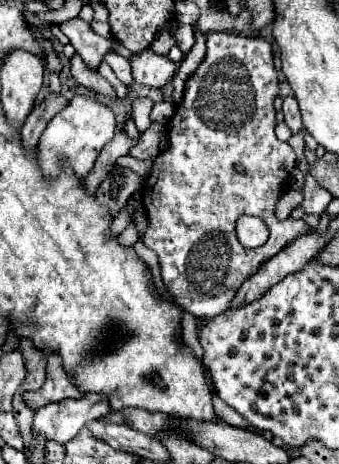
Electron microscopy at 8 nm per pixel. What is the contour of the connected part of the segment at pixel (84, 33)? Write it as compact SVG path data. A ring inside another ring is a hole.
M75 16L75 18L71 18L71 20L63 22L63 24L59 24L59 28L61 28L61 32L69 38L71 46L75 48L75 52L77 52L77 54L85 60L85 64L91 66L91 68L97 68L97 66L101 64L105 52L111 50L111 48L129 61L135 56L122 44L113 43L111 40L101 38L99 34L95 34L93 28L91 28L91 24L85 22L85 20L81 20L79 16Z

